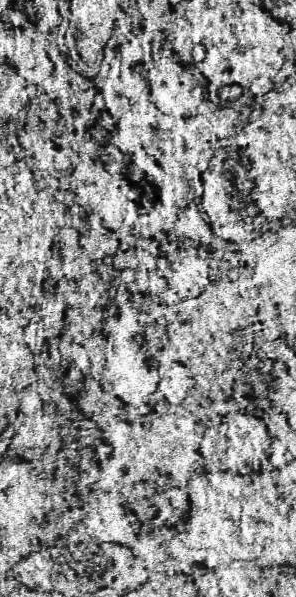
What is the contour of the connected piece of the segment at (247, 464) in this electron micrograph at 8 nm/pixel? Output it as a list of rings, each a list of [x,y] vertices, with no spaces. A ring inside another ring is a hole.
[[[231,414],[225,428],[227,450],[223,462],[233,472],[255,470],[267,460],[267,448],[271,438],[265,424],[251,414]]]

